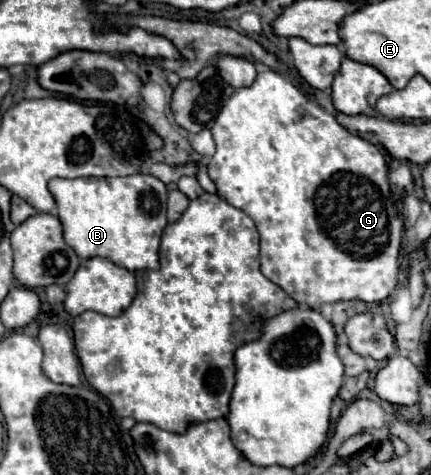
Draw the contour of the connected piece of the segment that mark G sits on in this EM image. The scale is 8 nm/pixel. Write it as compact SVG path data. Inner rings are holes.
M268 69L256 75L256 81L250 87L236 89L232 97L224 103L220 115L216 117L216 123L212 127L212 135L216 141L216 153L208 161L208 175L216 183L218 193L222 199L226 199L230 205L242 209L254 223L260 233L260 263L262 263L262 273L280 285L292 299L296 299L300 305L318 309L324 303L334 303L334 301L350 301L350 299L360 299L366 303L376 303L386 299L392 289L396 287L398 281L398 269L400 269L400 241L404 233L404 223L394 207L394 197L390 193L388 185L388 165L370 141L348 133L344 127L340 127L326 109L322 109L316 101L310 101L304 97L304 93L290 83L288 77L282 77L280 73Z

